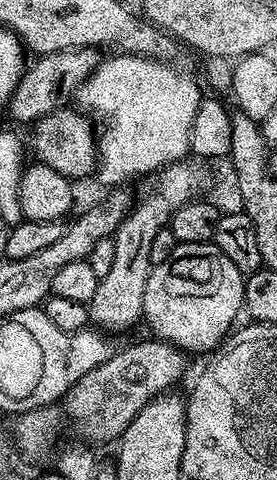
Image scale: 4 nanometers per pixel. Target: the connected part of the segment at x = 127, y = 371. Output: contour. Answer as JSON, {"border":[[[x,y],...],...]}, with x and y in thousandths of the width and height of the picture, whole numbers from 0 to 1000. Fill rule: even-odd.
{"border":[[[534,706],[412,731],[394,750],[292,783],[231,823],[235,854],[271,863],[278,896],[303,919],[419,919],[523,842],[628,806],[617,802],[657,783],[679,744],[610,713]]]}

